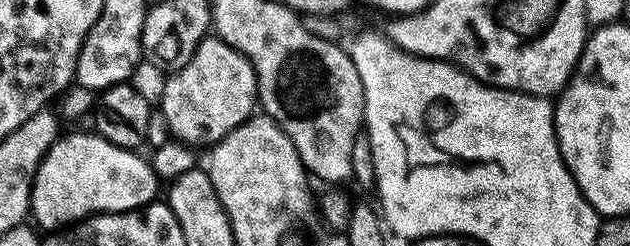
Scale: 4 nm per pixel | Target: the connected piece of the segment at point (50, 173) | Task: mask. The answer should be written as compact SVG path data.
M94 131L60 135L35 172L30 215L40 229L62 230L101 212L131 212L152 203L161 187L151 161L130 148L113 146Z

